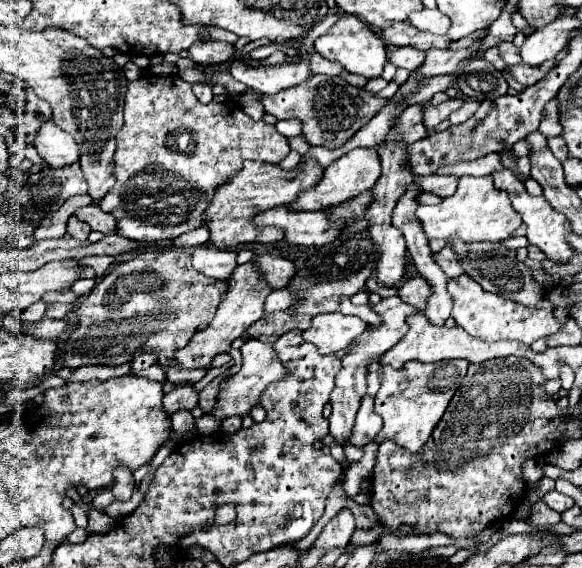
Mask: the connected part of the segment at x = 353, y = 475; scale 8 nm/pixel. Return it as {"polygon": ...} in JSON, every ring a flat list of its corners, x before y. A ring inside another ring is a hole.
{"polygon":[[377,443,367,445,367,447,365,447,365,453,363,453,363,459,361,459,359,463,353,463,353,465,345,471,343,489,345,489,345,493,347,493,347,499,353,499,353,497,359,493,361,481,373,473,375,453,377,453]]}

